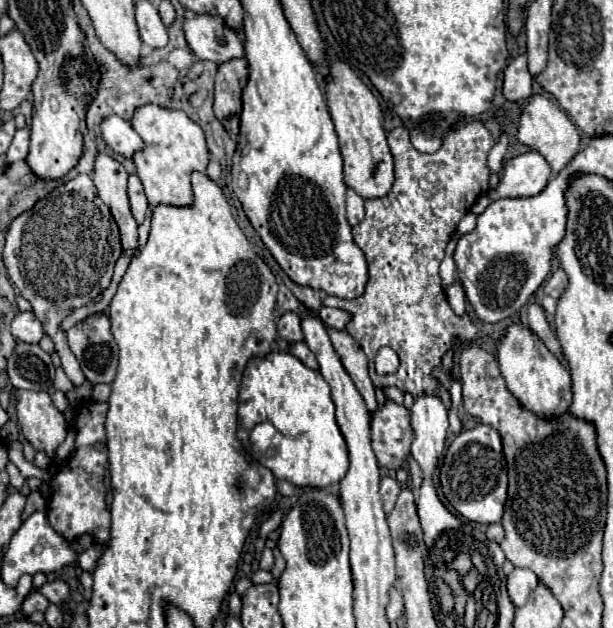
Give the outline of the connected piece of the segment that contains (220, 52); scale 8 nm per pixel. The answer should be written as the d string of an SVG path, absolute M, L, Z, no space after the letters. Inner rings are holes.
M190 16L184 22L184 34L190 50L200 60L224 64L232 58L244 58L244 42L218 16Z

